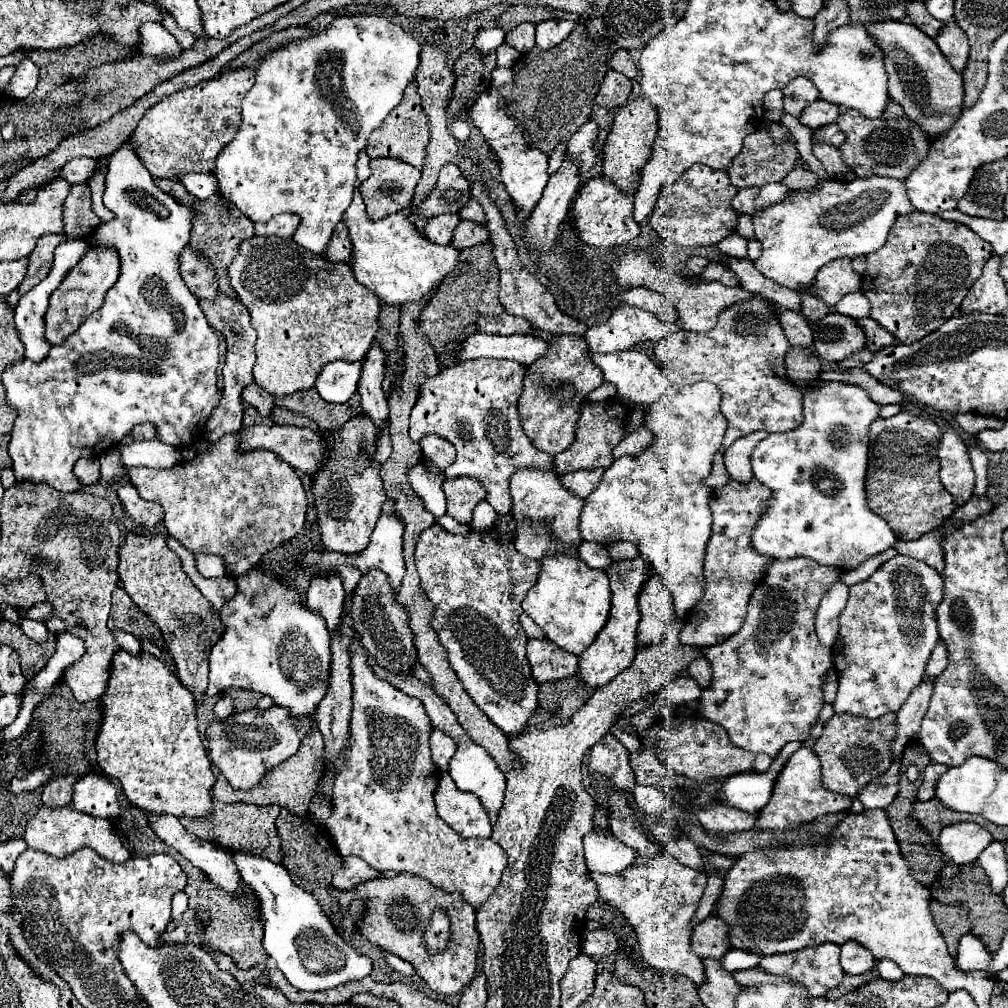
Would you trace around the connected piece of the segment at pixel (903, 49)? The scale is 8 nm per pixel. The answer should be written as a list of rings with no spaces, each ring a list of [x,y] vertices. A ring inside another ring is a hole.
[[[903,20],[867,24],[865,30],[875,40],[875,44],[883,48],[889,96],[903,106],[907,118],[919,124],[929,134],[929,138],[937,138],[947,128],[951,128],[953,120],[963,110],[963,80],[961,74],[957,74],[951,64],[947,64],[947,58],[941,54],[935,40]]]

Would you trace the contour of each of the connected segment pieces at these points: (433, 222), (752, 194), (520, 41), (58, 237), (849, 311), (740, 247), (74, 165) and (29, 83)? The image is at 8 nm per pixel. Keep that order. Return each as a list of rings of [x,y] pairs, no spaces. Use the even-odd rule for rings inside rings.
[[[443,214],[429,220],[425,226],[425,234],[435,244],[451,244],[453,230],[459,224],[459,214]]]
[[[741,188],[733,198],[733,208],[737,214],[751,214],[759,188]]]
[[[525,22],[516,28],[513,28],[511,32],[507,32],[505,36],[505,44],[511,44],[517,52],[527,52],[535,46],[535,25],[530,22]]]
[[[47,234],[37,240],[37,246],[29,256],[29,268],[23,278],[23,284],[17,288],[21,294],[27,294],[33,286],[37,286],[49,274],[53,266],[53,250],[65,240],[67,240],[65,234]]]
[[[861,292],[847,294],[841,298],[841,302],[835,306],[835,310],[839,314],[851,316],[851,318],[863,318],[863,316],[869,316],[869,300]]]
[[[733,232],[733,234],[727,236],[725,240],[721,240],[721,242],[717,244],[717,248],[719,248],[723,254],[731,256],[731,258],[745,258],[745,256],[747,256],[747,240],[741,238],[737,232]]]
[[[75,158],[75,160],[69,160],[69,164],[65,164],[59,170],[57,178],[67,180],[69,184],[85,184],[95,170],[97,170],[95,160],[91,160],[91,158]]]
[[[27,58],[27,60],[23,60],[23,64],[17,66],[15,74],[11,76],[11,80],[9,80],[9,84],[5,86],[3,92],[5,92],[7,96],[13,96],[13,98],[21,100],[23,96],[29,96],[29,94],[35,90],[37,82],[39,82],[39,70],[37,70],[37,66]]]

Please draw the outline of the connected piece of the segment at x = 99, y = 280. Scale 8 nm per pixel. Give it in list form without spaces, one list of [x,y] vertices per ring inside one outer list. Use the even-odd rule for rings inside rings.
[[[93,246],[87,250],[87,254],[81,258],[81,262],[63,278],[63,282],[57,286],[57,290],[51,294],[49,308],[45,314],[45,338],[51,344],[61,344],[71,336],[85,318],[89,318],[101,304],[111,288],[119,278],[119,256],[111,248],[99,248]]]

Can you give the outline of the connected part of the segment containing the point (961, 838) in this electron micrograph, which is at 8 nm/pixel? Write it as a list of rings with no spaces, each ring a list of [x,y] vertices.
[[[959,822],[945,826],[939,836],[939,848],[955,864],[975,862],[993,841],[991,834],[975,822]]]

